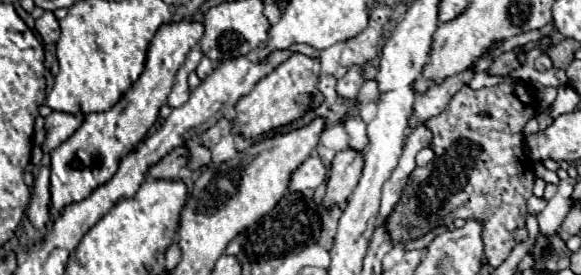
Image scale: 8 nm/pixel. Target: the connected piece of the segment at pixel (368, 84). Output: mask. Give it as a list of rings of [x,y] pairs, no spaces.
[[[367,79],[357,95],[357,107],[363,107],[367,101],[373,101],[379,95],[379,85],[375,79]]]

